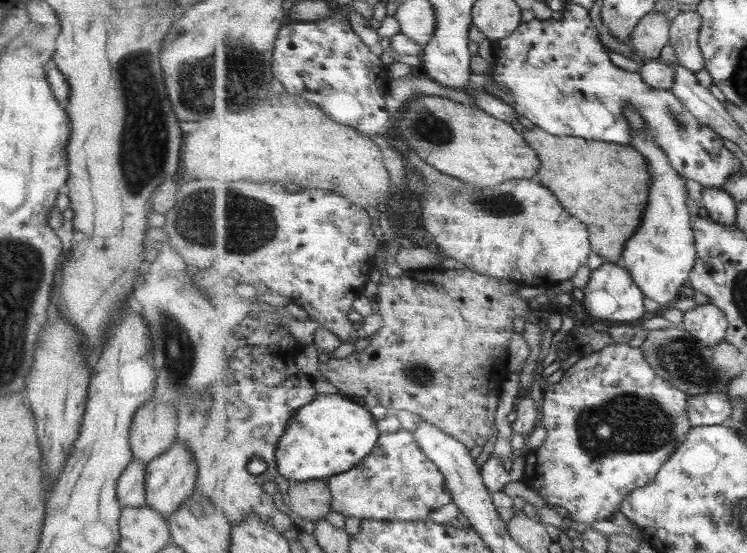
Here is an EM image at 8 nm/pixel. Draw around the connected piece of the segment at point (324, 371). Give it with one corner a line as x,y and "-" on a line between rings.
444,269
437,272
429,272
429,270
411,270
404,272
400,277
391,278
385,283
378,286
378,313
381,316
381,328
377,330
369,340
369,346
363,350
353,351
349,356
344,358
330,358
330,360
322,363
320,372
326,380
334,385
341,394
345,396
377,396
381,406
389,413
395,410
407,410
410,413
418,415
421,419
437,426
442,432
453,436
469,449
476,446
483,447
489,438
493,436
493,426
495,426
495,414
497,414
497,406
499,406
499,394
501,394
501,384
507,380
509,376
509,368
507,360
509,360
509,348
511,338
515,335
513,328
513,320
522,318
526,322
531,318
529,306
525,299
519,298
515,290
518,286
512,287
510,284
503,284
499,279
491,276
485,276
471,269

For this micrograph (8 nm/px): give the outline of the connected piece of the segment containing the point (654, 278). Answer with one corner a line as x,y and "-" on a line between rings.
631,104
625,106
625,115
631,125
633,142
631,145
646,156
653,184
651,184
651,198
649,208
643,218
643,224
638,231
627,241
622,256
622,265
632,274
634,281
643,290
645,296
659,305
672,305
682,295
681,286
689,283
697,258
698,246
695,242
694,219
687,208
689,200
685,178
675,170
670,157
649,138
645,118
637,112

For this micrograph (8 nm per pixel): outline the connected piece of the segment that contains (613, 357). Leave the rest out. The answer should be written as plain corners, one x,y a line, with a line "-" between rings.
614,342
612,345
605,346
599,352
582,357
564,372
558,383
543,386
544,404
542,405
542,417
539,423
543,424
548,436
541,447
525,454
526,464
522,481
547,502
548,508
565,508
571,514
569,521
574,526
582,528
592,522
597,522
597,520
611,520
611,516
621,510
623,501
631,492
646,487
647,484
658,479
663,464
666,464
671,456
685,443
687,436
690,435
691,428
689,398
690,396
686,392
683,392
682,389
677,388
655,372
641,346
631,347
627,343
619,344

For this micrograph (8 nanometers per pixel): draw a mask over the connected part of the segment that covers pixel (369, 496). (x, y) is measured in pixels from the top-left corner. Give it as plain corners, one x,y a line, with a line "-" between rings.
403,429
391,435
381,435
374,451
359,467
333,476
327,483
334,496
332,510
362,521
422,521
429,519
431,512
453,503
446,477
423,452
413,432

